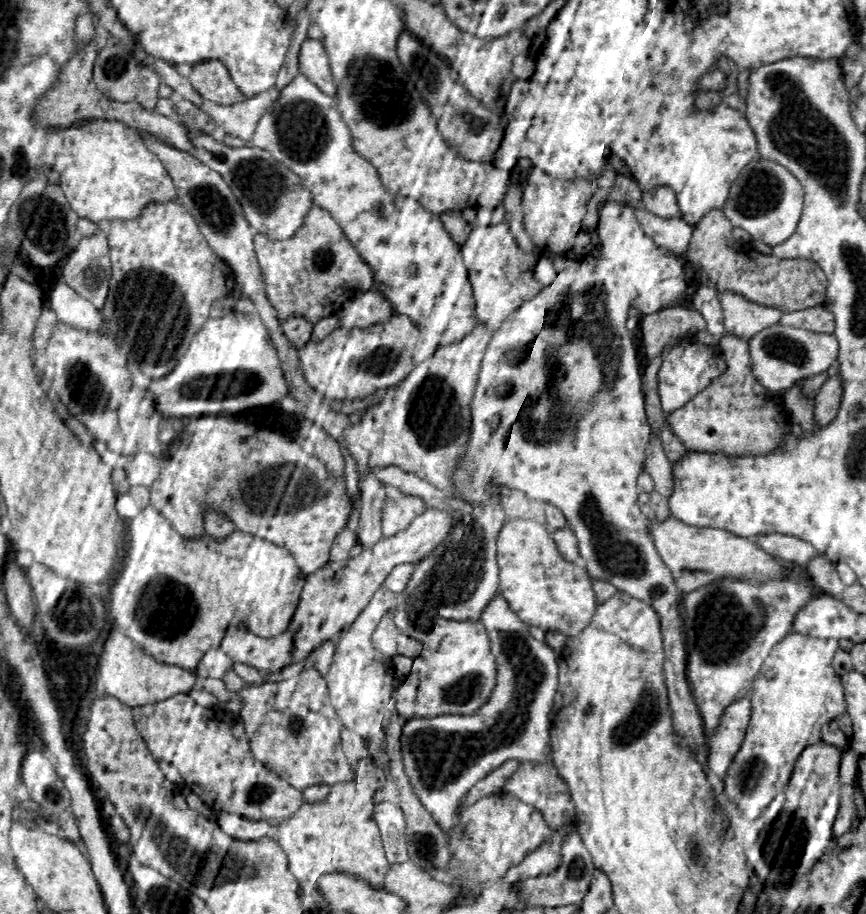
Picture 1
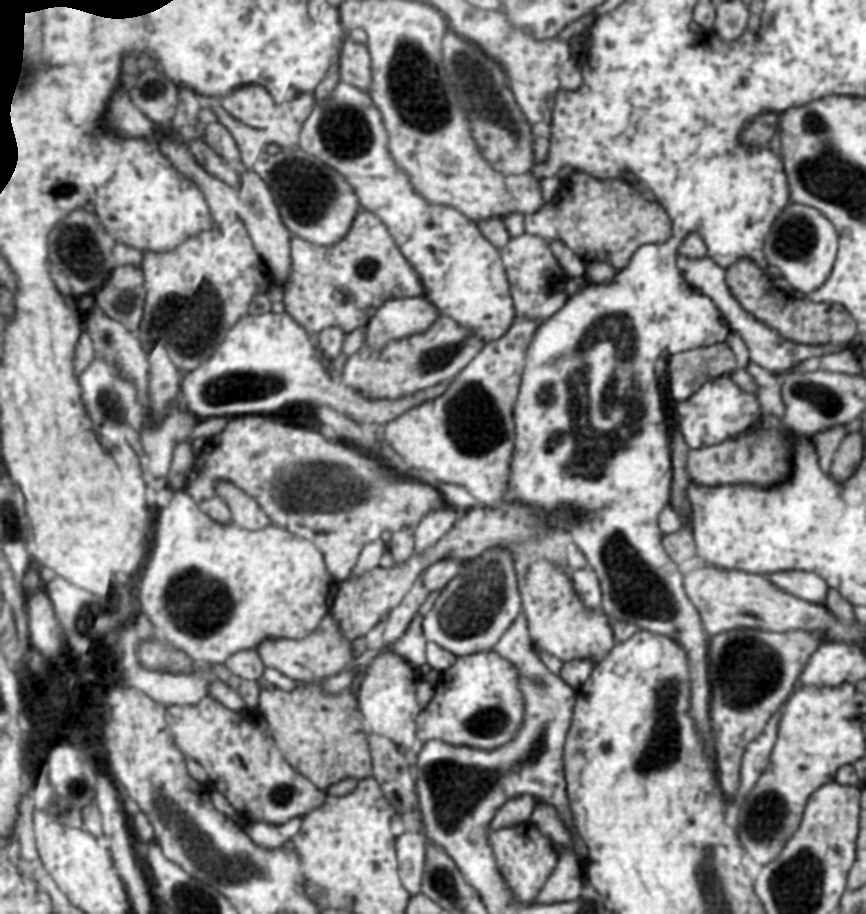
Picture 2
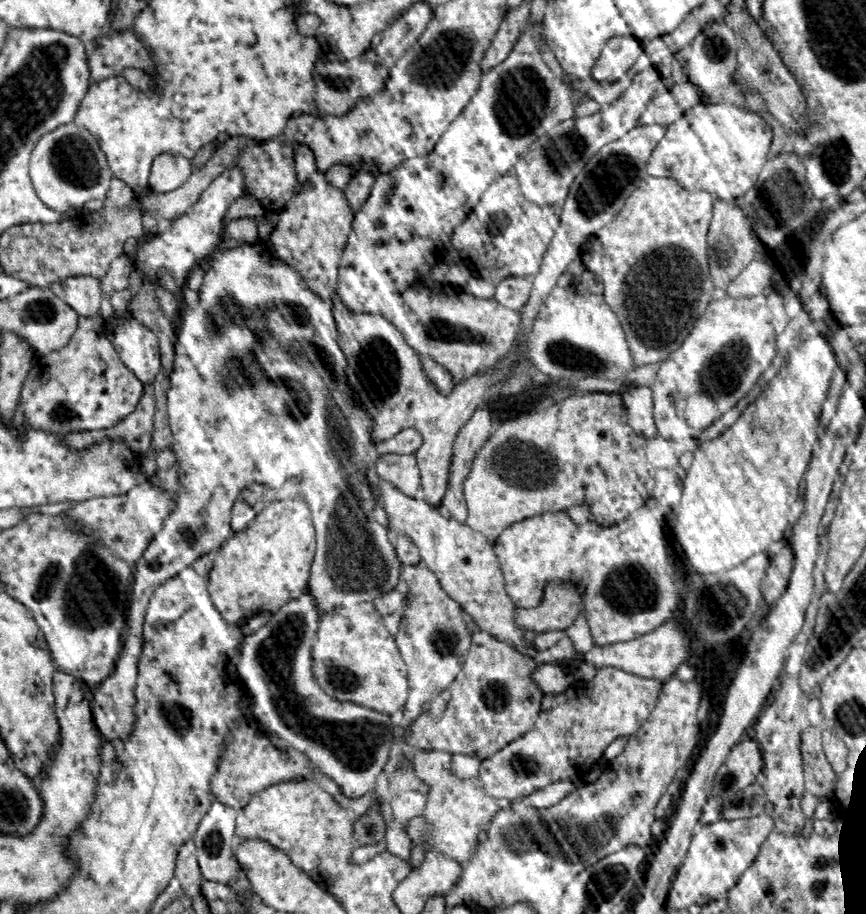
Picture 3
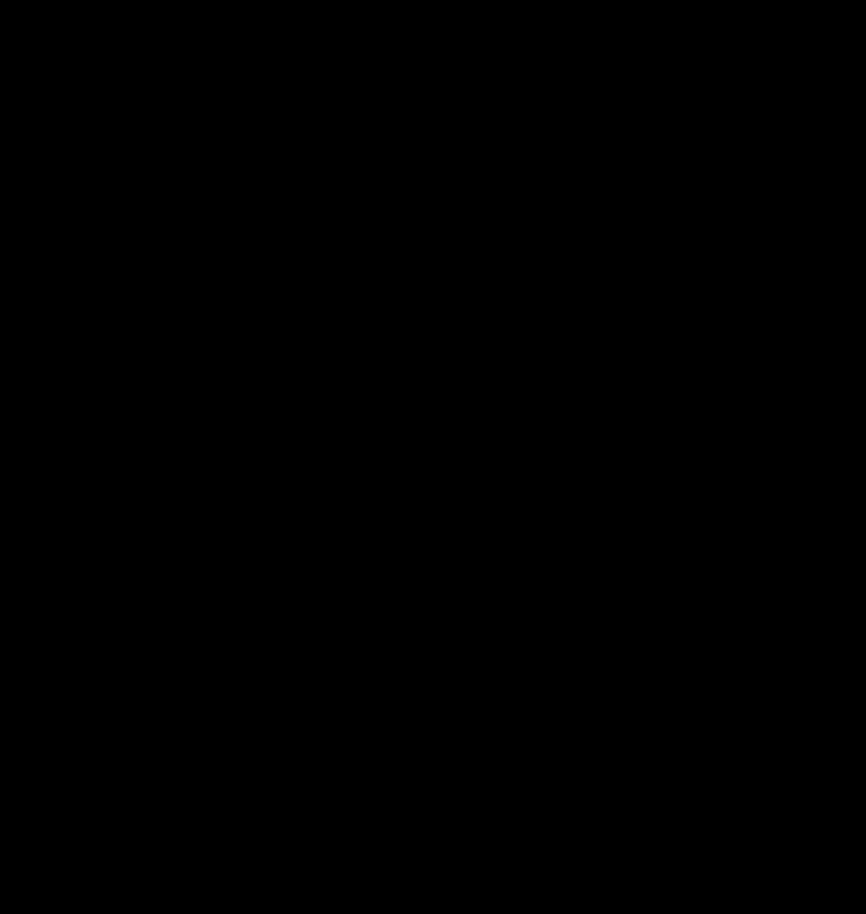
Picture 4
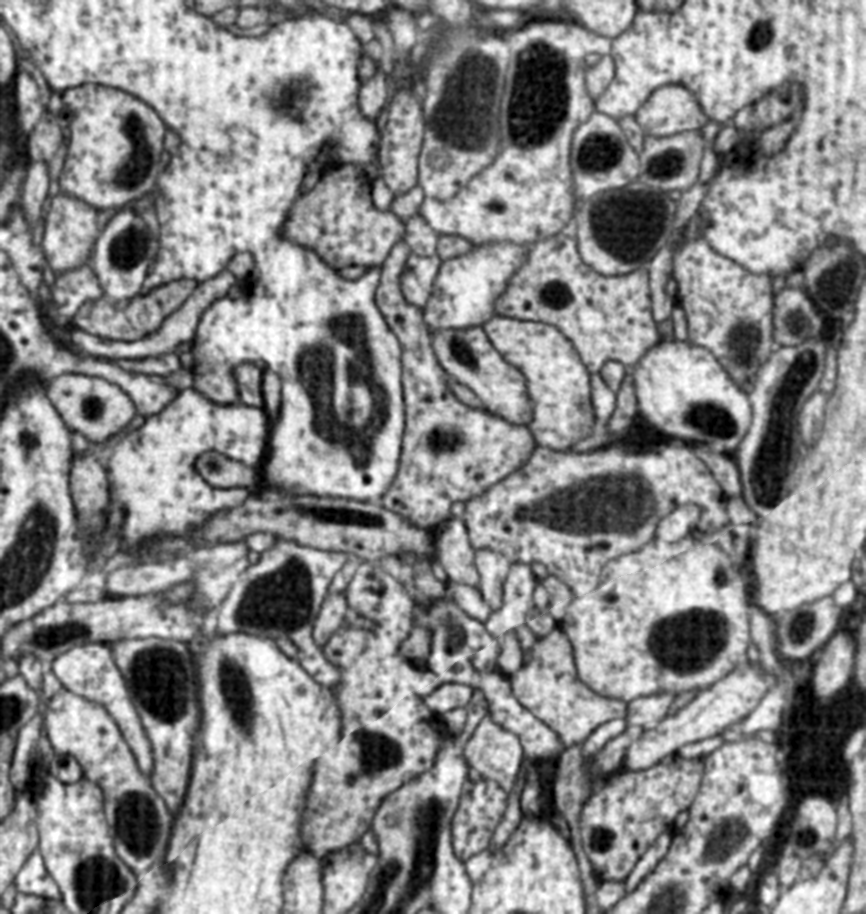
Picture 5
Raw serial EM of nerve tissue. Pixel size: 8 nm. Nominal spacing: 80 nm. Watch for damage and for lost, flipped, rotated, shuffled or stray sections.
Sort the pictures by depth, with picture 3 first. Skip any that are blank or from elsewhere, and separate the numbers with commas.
3, 1, 2, 5

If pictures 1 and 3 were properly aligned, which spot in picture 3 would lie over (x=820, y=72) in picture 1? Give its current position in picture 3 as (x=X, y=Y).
(x=19, y=37)

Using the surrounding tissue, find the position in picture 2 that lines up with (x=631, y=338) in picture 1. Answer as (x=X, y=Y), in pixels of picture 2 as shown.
(x=661, y=377)

